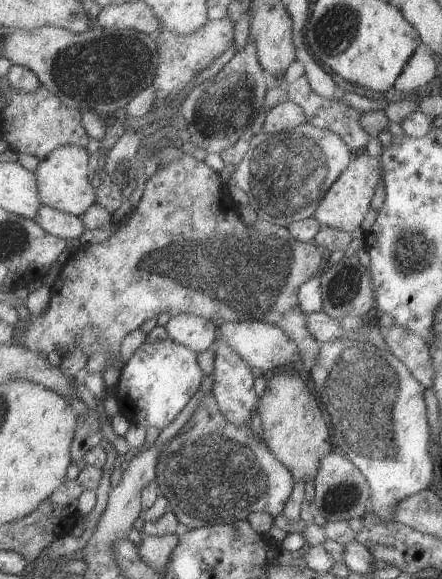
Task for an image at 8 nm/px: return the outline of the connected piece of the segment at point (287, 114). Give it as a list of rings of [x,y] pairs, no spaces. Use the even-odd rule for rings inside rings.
[[[287,100],[268,111],[262,131],[266,134],[282,132],[307,123],[308,119],[304,109],[293,101]]]

